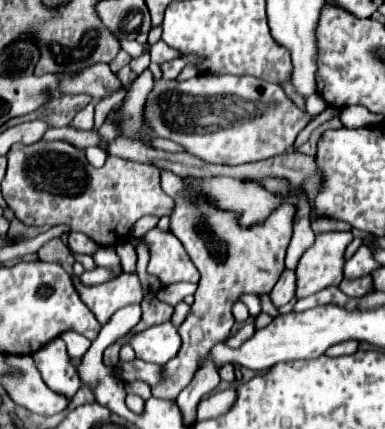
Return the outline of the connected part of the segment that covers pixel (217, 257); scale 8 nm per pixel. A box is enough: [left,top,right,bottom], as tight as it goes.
[151,170,293,400]

